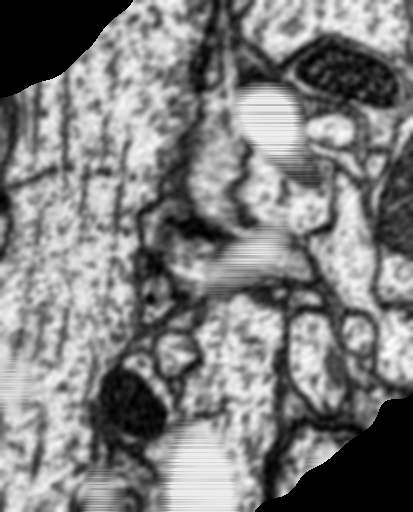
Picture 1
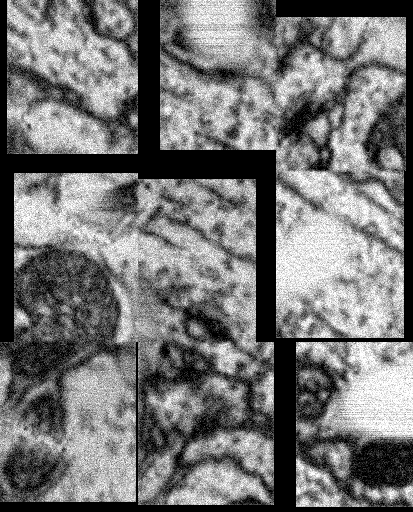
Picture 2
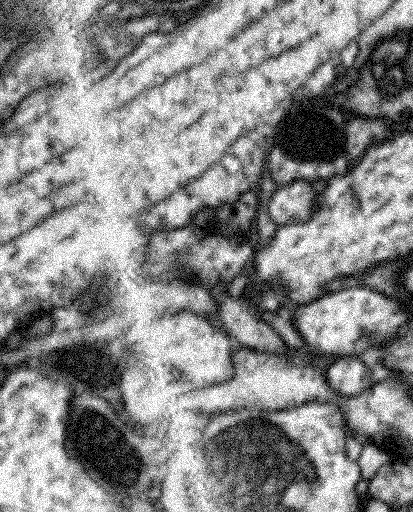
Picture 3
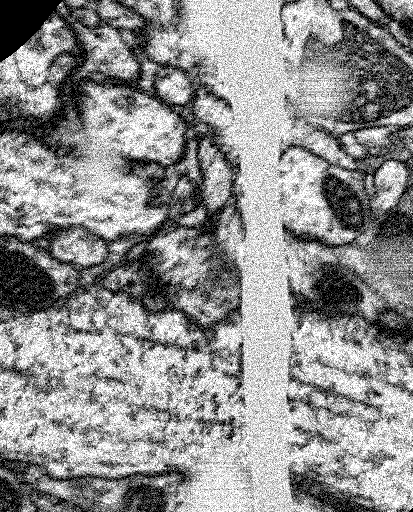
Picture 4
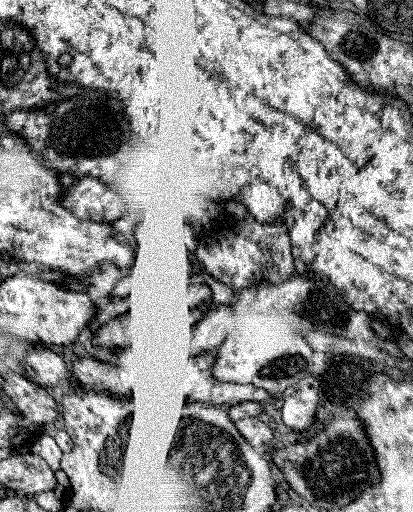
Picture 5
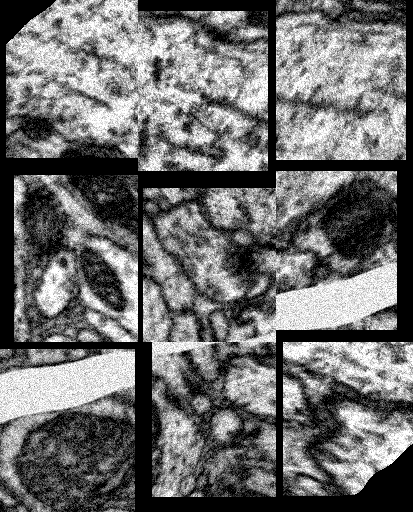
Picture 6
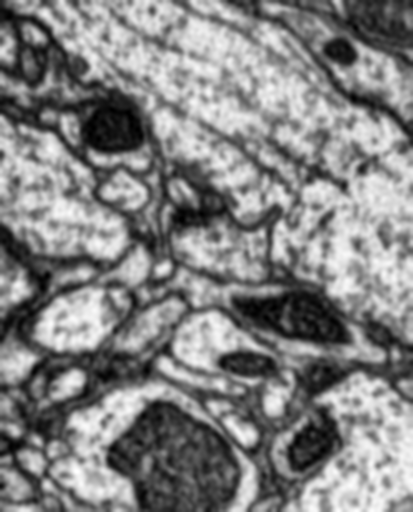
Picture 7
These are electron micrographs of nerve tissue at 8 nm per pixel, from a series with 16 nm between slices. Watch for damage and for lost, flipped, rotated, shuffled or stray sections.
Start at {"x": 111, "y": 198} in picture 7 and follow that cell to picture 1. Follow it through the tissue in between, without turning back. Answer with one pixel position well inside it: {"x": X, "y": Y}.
{"x": 175, "y": 352}

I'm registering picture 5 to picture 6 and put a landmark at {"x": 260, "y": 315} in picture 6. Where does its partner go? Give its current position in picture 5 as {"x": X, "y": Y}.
{"x": 112, "y": 248}

